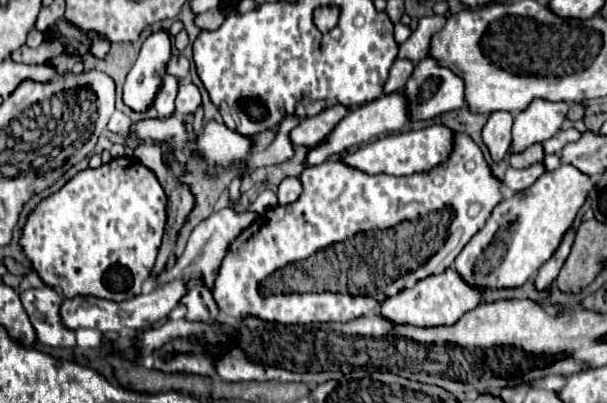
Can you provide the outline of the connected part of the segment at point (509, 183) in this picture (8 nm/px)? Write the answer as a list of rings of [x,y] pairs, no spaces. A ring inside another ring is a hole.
[[[535,164],[535,166],[529,166],[525,170],[517,170],[517,168],[511,168],[507,166],[507,172],[505,172],[505,178],[503,178],[503,186],[507,186],[509,190],[513,192],[523,192],[525,188],[533,186],[533,182],[543,174],[543,164]]]

